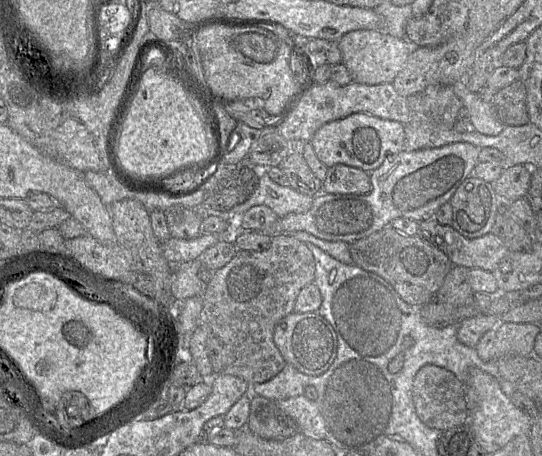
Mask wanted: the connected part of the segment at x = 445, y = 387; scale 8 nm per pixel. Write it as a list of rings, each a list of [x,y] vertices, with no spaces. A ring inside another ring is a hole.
[[[432,364],[422,366],[412,381],[412,400],[418,418],[430,428],[445,430],[467,422],[465,384],[444,368]]]

